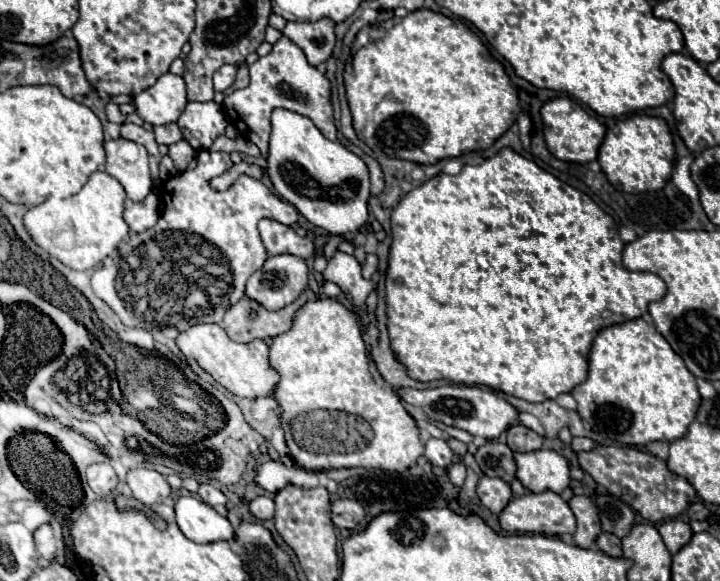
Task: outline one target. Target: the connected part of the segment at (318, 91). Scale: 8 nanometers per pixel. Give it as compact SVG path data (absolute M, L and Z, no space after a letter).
M281 36L281 40L277 44L273 44L273 50L267 56L253 62L249 66L249 78L251 78L249 86L225 96L223 106L225 106L229 124L233 124L243 138L247 136L261 150L263 158L267 158L267 154L269 154L271 112L275 108L285 108L285 110L297 112L301 116L307 116L309 120L313 120L313 124L317 124L317 128L321 128L321 132L325 132L325 136L329 136L329 140L341 142L345 148L353 150L357 156L361 156L361 160L365 160L369 174L371 174L371 196L379 196L385 190L385 176L383 176L379 162L375 158L367 156L355 144L337 136L337 128L333 122L333 106L331 106L331 82L327 80L325 72L311 66L307 62L303 50L297 48L289 38Z

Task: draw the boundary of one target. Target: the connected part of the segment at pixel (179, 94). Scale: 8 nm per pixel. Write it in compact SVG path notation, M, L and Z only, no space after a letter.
M171 72L163 74L155 86L133 96L133 104L137 114L153 126L177 122L187 106L187 86L183 76Z

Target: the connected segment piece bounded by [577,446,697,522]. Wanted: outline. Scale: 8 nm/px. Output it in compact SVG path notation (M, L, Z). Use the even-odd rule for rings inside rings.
M597 446L589 452L579 452L579 466L593 476L593 480L601 486L605 486L613 496L627 502L631 508L635 508L645 520L659 522L663 518L671 518L681 514L689 504L697 500L697 492L693 486L673 474L667 468L667 462L637 448L619 448L619 446Z

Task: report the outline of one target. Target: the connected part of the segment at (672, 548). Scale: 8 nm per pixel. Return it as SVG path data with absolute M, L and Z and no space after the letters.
M673 518L673 520L667 520L667 522L663 522L659 526L659 534L661 534L667 550L671 554L675 554L691 540L693 530L691 530L691 526L687 522L683 522L679 518Z

